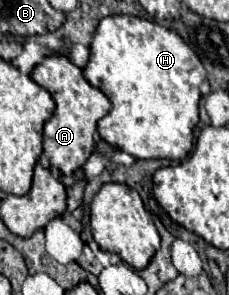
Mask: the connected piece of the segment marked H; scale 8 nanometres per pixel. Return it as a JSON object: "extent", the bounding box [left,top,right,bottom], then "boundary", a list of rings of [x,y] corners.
{"extent":[83,16,206,160],"boundary":[[[108,16],[100,20],[90,44],[90,60],[83,70],[90,84],[104,92],[112,102],[112,110],[98,122],[98,134],[110,146],[120,148],[136,158],[168,158],[182,160],[194,144],[194,128],[198,124],[200,84],[206,80],[206,68],[196,52],[170,28],[138,16]]]}

